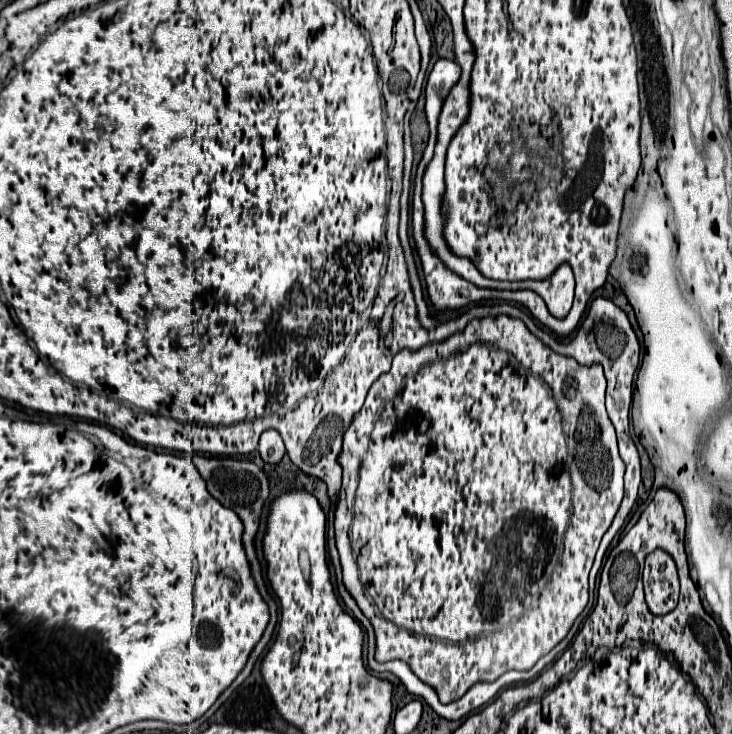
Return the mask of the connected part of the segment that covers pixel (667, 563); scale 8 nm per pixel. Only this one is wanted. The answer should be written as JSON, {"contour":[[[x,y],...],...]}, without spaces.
{"contour":[[[658,548],[646,556],[644,566],[644,592],[646,604],[654,614],[666,614],[676,608],[678,602],[678,568],[674,558],[666,550]]]}

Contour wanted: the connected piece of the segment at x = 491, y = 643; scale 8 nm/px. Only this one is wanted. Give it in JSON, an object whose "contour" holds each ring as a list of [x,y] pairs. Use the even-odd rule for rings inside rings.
{"contour":[[[508,316],[474,320],[466,326],[462,334],[454,334],[446,342],[428,344],[421,348],[420,352],[408,352],[408,349],[404,349],[394,356],[388,374],[380,376],[380,380],[374,382],[374,388],[370,388],[364,408],[356,414],[356,420],[352,422],[352,426],[348,428],[344,436],[344,448],[340,456],[344,478],[342,478],[340,502],[336,510],[336,522],[334,522],[343,584],[366,617],[367,606],[376,606],[384,614],[382,620],[374,622],[378,662],[388,662],[394,658],[406,660],[412,666],[414,674],[420,680],[434,686],[440,700],[446,704],[446,702],[462,698],[468,692],[468,688],[480,680],[492,682],[498,676],[502,676],[506,670],[530,670],[544,654],[548,654],[548,650],[552,650],[568,634],[570,626],[588,604],[588,572],[592,568],[598,544],[604,532],[610,528],[612,518],[624,494],[622,476],[624,476],[626,465],[618,454],[616,430],[606,414],[604,394],[606,394],[606,378],[604,378],[600,364],[592,368],[584,368],[574,358],[566,358],[566,356],[552,352],[534,334],[530,334],[530,330],[524,326],[522,320],[508,318]],[[556,392],[560,392],[558,400],[554,398]],[[566,452],[570,456],[570,474],[566,466]],[[352,548],[358,550],[358,556],[354,555]],[[365,594],[368,594],[374,603]],[[442,640],[462,642],[466,646],[442,646],[438,644]]]}

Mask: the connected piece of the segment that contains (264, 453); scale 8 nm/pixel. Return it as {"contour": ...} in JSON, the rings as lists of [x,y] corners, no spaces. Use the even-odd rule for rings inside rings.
{"contour":[[[266,430],[262,436],[260,436],[260,444],[258,444],[258,452],[262,456],[264,462],[268,464],[276,464],[282,460],[284,456],[284,442],[282,442],[282,436],[276,432],[276,430]]]}

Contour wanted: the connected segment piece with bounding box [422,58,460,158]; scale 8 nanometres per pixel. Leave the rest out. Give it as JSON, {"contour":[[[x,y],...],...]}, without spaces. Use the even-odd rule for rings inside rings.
{"contour":[[[444,58],[436,60],[434,68],[428,74],[426,88],[424,88],[424,94],[426,94],[424,112],[426,112],[426,120],[428,120],[428,128],[430,128],[430,140],[428,140],[428,146],[422,154],[422,158],[432,158],[432,154],[434,154],[440,106],[442,106],[444,98],[448,96],[448,90],[454,86],[454,82],[458,82],[458,78],[460,78],[458,64],[452,60],[444,60]]]}

